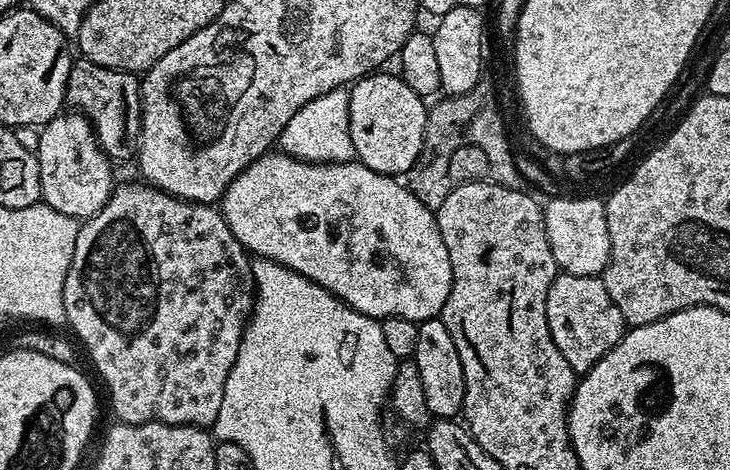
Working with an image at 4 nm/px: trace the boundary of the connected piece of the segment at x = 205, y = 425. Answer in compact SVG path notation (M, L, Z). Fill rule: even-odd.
M147 182L139 183L124 184L121 188L119 185L102 206L102 210L81 223L78 242L74 242L74 258L70 258L70 270L66 274L64 319L67 327L72 327L73 334L84 343L93 366L100 371L100 376L108 387L108 396L112 399L112 408L116 411L115 419L119 423L189 424L208 430L218 418L218 409L222 406L222 390L226 390L226 378L230 378L230 366L234 366L234 358L238 358L244 327L248 325L252 307L256 305L256 280L252 277L252 260L238 238L234 238L219 207L196 204L193 200L179 200Z

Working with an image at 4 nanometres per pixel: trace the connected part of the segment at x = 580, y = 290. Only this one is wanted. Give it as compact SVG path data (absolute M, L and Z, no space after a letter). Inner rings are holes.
M560 272L546 294L546 322L550 326L550 338L566 362L577 374L589 372L624 337L626 325L622 310L614 306L610 290L606 290L600 276L583 276Z

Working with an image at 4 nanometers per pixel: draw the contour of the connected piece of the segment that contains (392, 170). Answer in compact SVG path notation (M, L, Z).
M377 70L351 85L348 101L350 138L354 142L355 159L378 174L400 178L409 173L423 148L423 138L426 134L429 108L423 104L422 96L414 94L414 90L410 90L410 86L406 86L406 82L400 79L399 75L392 73L391 76L388 70Z

